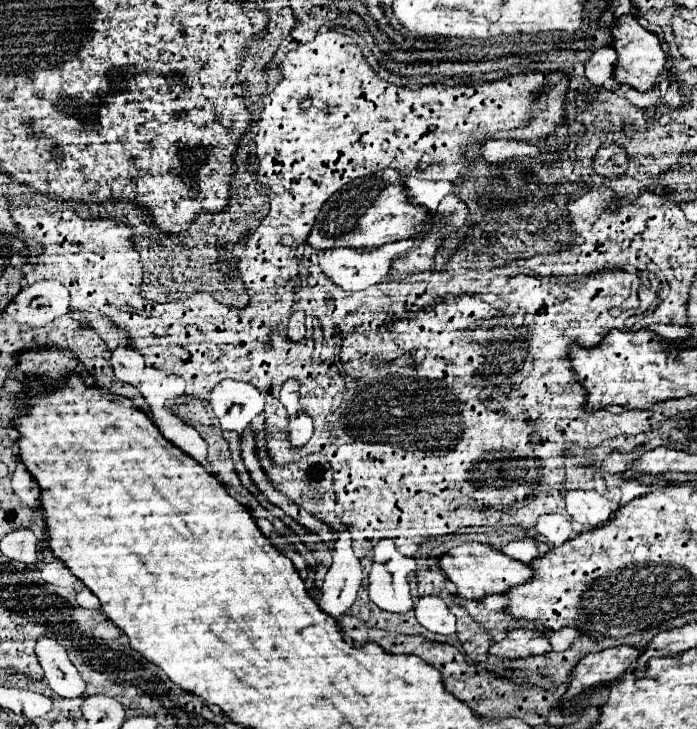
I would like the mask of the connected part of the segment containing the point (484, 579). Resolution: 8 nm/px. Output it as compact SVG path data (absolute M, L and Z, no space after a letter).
M464 542L452 548L448 554L444 554L438 560L438 564L444 570L444 574L450 578L450 582L458 588L458 596L468 600L482 600L484 596L490 596L490 594L504 594L518 584L526 584L526 580L530 580L534 574L528 564L518 562L502 554L500 550L494 550L478 542Z

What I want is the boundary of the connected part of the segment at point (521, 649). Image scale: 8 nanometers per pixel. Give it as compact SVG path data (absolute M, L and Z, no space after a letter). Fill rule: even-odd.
M516 628L506 634L504 640L496 642L490 652L504 658L526 658L532 654L548 654L552 650L548 636L540 630Z

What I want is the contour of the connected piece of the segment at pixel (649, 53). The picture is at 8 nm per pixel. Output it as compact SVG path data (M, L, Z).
M620 16L610 24L610 32L614 38L612 48L618 52L618 64L614 64L614 80L618 84L630 84L638 92L646 92L654 86L656 78L660 76L660 70L666 68L668 60L660 46L660 40L656 34L648 32L638 24L634 16Z

